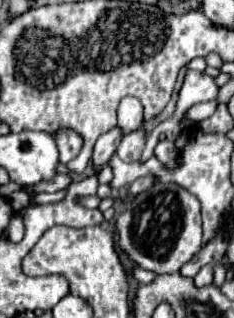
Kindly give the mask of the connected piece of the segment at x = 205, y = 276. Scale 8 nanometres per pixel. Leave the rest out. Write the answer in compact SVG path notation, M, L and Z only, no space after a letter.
M205 265L197 275L195 275L195 285L205 287L213 283L213 265Z

